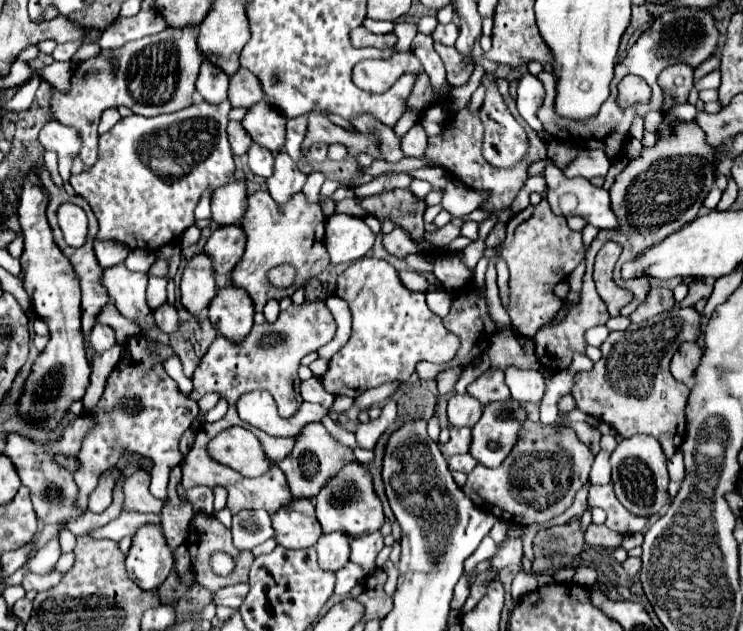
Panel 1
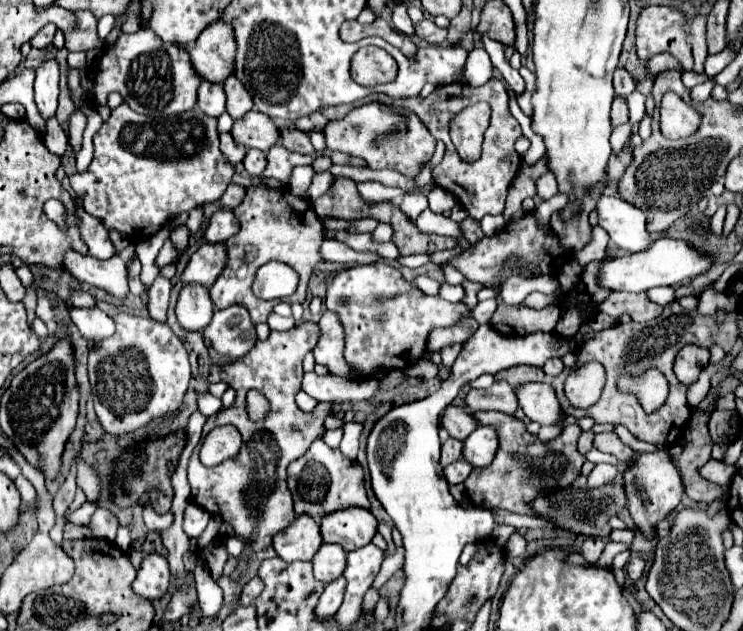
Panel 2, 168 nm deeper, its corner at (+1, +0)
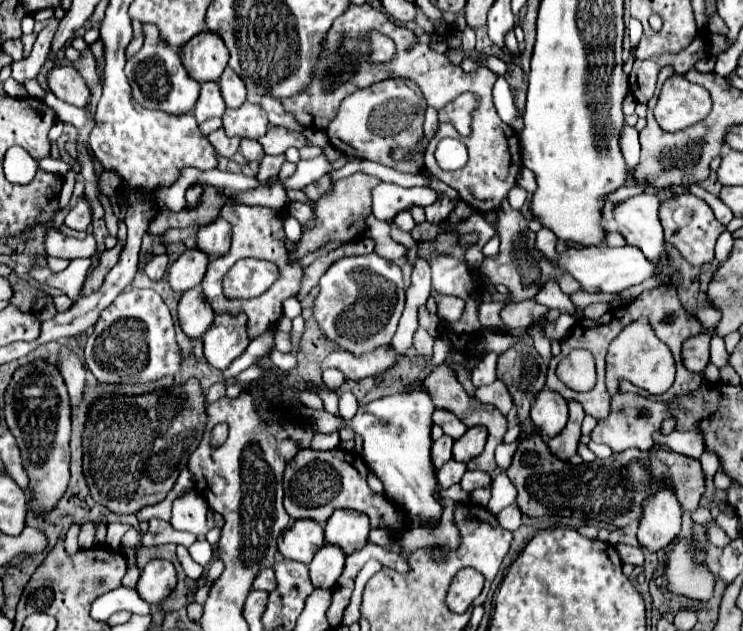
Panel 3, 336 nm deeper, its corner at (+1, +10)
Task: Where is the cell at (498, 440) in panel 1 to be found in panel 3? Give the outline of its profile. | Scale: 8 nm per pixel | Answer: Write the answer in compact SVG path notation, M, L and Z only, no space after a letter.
M473 426L469 428L453 446L453 458L459 462L469 462L475 456L479 456L479 452L483 452L487 442L487 428L483 426Z

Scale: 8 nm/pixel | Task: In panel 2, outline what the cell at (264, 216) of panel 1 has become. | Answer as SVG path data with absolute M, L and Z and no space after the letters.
M249 186L245 200L233 210L233 214L239 220L241 230L231 238L231 242L227 242L225 268L217 276L217 282L209 288L215 308L223 310L227 306L239 304L249 310L251 320L255 324L267 322L275 302L265 302L261 298L255 298L255 294L251 294L251 282L255 278L255 270L271 260L295 268L295 272L299 274L299 286L293 296L285 298L285 302L303 304L307 298L307 282L313 272L313 266L321 260L319 246L323 242L321 236L323 224L319 222L313 206L307 204L305 198L299 198L283 188L267 190L263 186Z

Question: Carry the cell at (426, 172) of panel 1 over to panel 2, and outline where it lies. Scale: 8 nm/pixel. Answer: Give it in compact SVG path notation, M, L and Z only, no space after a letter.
M319 172L319 174L315 174L315 176L313 176L313 180L311 180L311 186L309 186L307 194L305 194L305 198L313 202L315 198L323 196L323 194L331 188L331 182L333 182L331 172Z

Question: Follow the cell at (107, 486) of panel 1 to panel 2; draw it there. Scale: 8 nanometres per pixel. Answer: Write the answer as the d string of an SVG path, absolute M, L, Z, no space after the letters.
M83 504L81 508L77 508L75 512L69 514L69 522L75 524L75 526L87 526L91 522L91 516L95 512L95 506L93 504Z

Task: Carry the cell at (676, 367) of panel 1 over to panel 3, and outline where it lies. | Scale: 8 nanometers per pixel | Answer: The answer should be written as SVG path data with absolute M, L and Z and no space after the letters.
M699 334L695 338L687 338L683 342L683 364L687 370L691 372L703 372L703 368L709 362L709 336L707 334Z

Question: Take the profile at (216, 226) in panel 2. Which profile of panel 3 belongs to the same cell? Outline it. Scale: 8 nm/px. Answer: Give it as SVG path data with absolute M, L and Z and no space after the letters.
M217 216L211 224L201 226L197 232L197 246L209 254L209 258L223 256L231 246L231 224L225 218Z

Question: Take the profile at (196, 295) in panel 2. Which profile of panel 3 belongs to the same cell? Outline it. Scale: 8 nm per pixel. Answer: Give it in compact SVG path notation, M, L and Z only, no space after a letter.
M199 288L183 292L183 296L179 298L177 310L179 310L181 330L189 338L201 338L215 318L213 308L207 304L207 300L203 300L203 294L199 292Z

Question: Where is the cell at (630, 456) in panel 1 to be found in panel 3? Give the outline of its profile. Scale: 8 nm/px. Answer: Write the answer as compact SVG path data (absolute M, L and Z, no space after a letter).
M661 486L643 502L643 516L639 520L639 544L651 552L671 544L681 528L681 508L671 486Z

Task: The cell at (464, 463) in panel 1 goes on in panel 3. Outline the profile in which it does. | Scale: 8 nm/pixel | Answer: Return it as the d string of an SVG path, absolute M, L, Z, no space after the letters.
M449 460L447 464L443 464L443 468L439 468L437 472L437 480L439 480L439 486L441 488L449 488L453 484L457 484L461 480L461 476L465 474L465 464L463 462L457 462L457 460Z

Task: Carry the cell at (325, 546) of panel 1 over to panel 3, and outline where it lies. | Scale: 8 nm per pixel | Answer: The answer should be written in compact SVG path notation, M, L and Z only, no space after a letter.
M325 542L323 548L315 554L313 562L309 564L313 586L333 588L333 584L343 572L343 566L345 566L345 552L337 544Z

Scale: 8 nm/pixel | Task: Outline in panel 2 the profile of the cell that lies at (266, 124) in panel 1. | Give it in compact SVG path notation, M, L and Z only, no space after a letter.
M255 108L249 110L241 120L233 124L231 136L237 144L245 148L257 148L267 152L279 138L279 128L271 118L259 114Z

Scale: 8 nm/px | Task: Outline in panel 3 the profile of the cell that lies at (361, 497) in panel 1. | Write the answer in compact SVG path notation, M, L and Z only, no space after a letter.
M335 510L325 524L325 540L341 546L345 554L351 554L365 546L369 530L371 524L367 514L355 510Z

